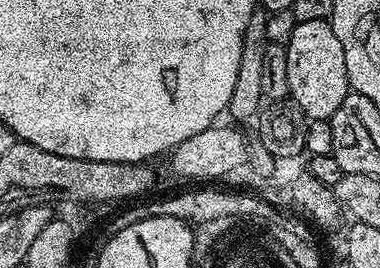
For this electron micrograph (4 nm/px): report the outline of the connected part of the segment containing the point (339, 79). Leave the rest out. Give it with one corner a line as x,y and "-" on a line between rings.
329,20
294,23
289,32
289,45
283,48
287,62
287,86
292,103
296,104
310,121
328,122
339,110
349,91
347,62
343,58
343,42
335,38

